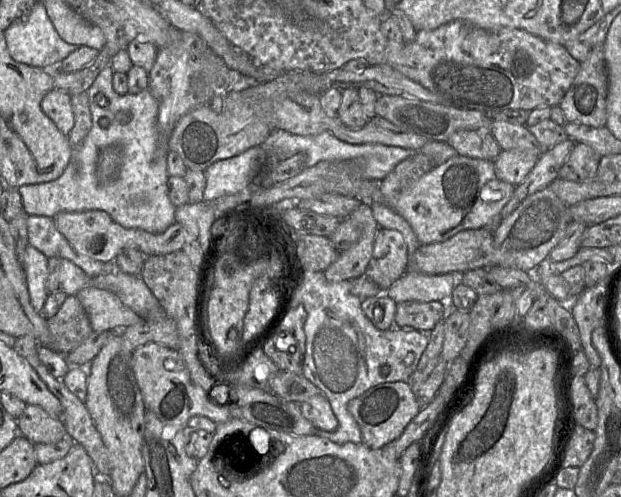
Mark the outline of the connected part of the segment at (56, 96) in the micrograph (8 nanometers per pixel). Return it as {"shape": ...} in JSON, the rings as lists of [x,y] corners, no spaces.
{"shape":[[[53,89],[43,97],[41,109],[63,134],[68,135],[74,126],[71,94]]]}

